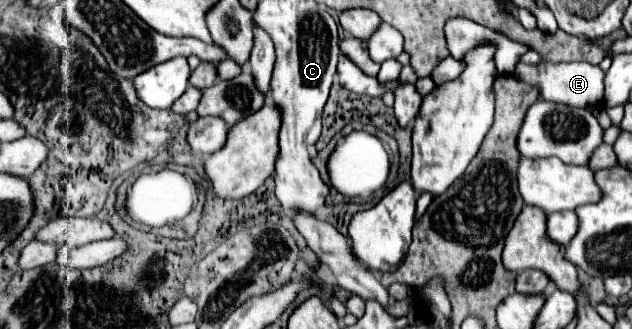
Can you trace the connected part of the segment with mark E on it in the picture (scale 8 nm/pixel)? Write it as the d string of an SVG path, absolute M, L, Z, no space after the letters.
M541 63L541 65L523 65L515 69L515 75L531 85L537 85L541 89L541 99L553 101L553 103L563 103L569 107L589 107L597 105L603 99L603 77L605 73L601 71L599 65L591 63Z

